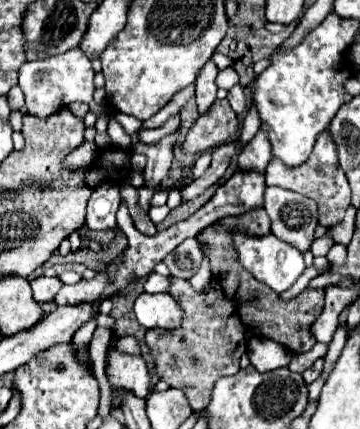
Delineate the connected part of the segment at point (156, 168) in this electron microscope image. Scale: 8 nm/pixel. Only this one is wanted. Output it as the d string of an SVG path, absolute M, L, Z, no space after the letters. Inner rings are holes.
M176 132L162 138L158 144L146 146L146 144L136 144L134 152L142 152L148 158L148 164L142 172L144 176L144 184L138 190L138 208L140 210L150 210L150 200L158 188L158 184L162 182L162 178L166 176L170 164L172 164L172 148L176 146Z

